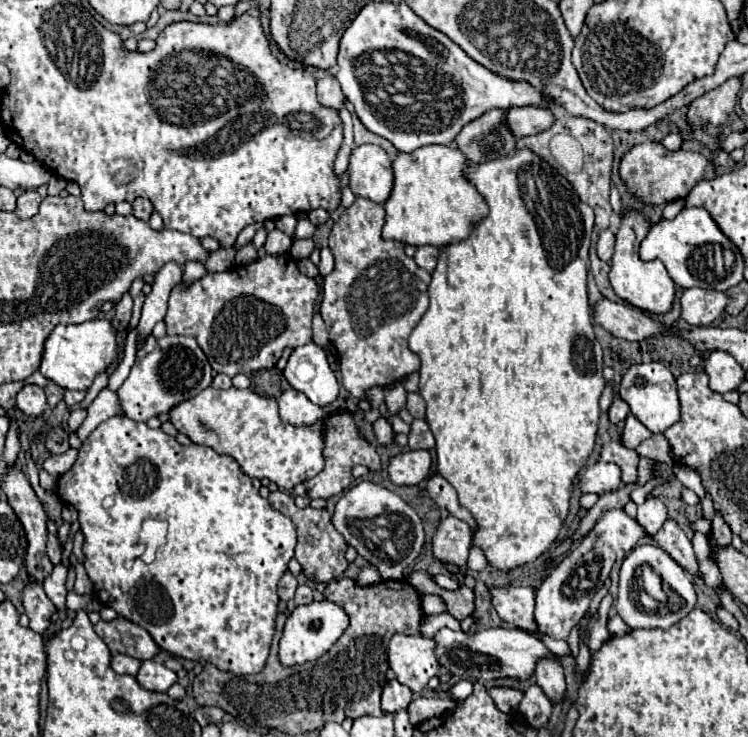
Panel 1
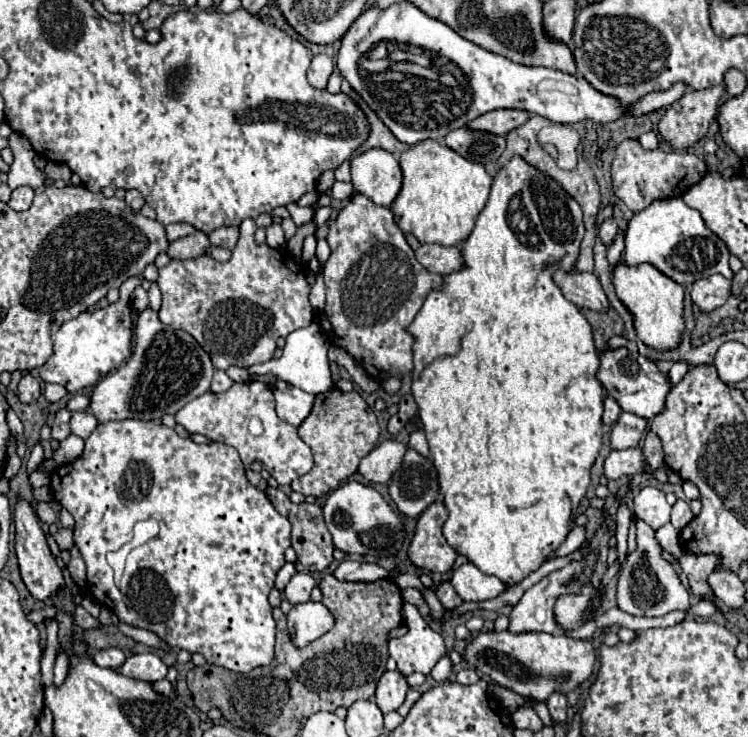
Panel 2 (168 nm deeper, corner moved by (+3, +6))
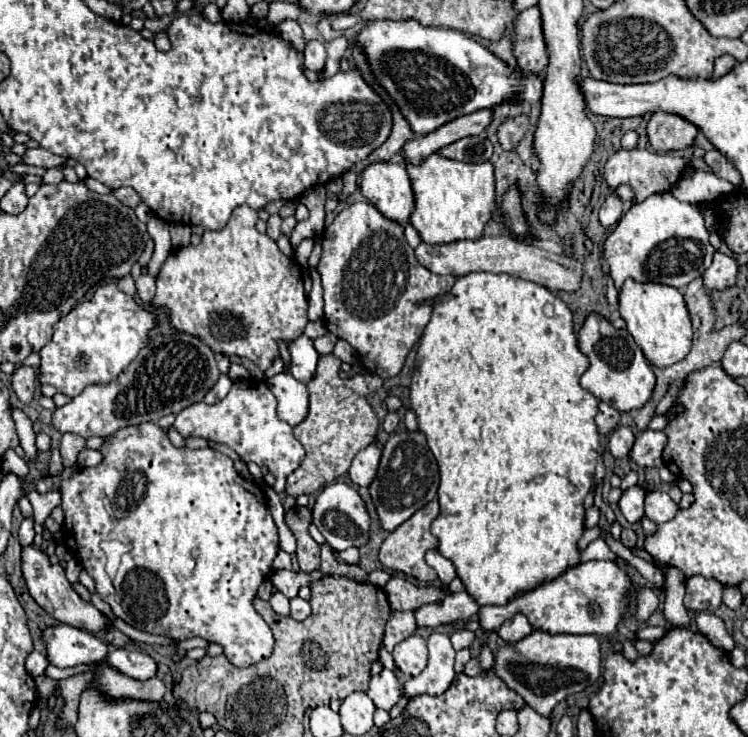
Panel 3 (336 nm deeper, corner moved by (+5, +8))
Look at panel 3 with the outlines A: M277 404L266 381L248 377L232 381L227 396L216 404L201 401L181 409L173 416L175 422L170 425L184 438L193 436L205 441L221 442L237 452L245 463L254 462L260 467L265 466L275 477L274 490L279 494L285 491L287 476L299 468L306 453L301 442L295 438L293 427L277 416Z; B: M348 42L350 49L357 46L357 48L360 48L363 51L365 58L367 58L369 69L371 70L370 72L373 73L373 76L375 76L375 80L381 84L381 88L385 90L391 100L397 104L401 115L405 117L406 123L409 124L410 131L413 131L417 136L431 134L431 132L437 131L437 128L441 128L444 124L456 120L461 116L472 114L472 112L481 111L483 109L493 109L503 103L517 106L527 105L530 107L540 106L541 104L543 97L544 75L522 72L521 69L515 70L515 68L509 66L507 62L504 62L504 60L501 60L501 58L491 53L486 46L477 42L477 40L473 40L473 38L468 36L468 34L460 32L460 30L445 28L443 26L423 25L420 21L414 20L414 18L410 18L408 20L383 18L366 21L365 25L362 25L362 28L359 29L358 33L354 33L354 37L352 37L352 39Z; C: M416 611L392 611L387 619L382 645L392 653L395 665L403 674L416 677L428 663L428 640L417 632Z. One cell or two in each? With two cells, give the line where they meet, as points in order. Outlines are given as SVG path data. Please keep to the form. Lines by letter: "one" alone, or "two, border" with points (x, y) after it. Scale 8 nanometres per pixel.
A: one
B: one
C: two, border (414, 634), (401, 640), (393, 648), (392, 653)

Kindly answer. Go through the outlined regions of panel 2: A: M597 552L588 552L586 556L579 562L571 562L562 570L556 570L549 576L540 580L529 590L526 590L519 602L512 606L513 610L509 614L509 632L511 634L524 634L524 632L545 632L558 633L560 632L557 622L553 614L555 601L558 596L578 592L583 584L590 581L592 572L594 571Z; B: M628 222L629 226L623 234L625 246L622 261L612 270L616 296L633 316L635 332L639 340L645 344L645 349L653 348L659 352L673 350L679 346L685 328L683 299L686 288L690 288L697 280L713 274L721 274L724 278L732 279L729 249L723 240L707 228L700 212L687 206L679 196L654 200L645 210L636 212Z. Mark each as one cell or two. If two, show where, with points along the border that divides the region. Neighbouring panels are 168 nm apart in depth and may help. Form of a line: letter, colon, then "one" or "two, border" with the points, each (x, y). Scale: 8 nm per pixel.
A: one
B: two, border (621, 261), (629, 266), (639, 263), (650, 263), (685, 288)

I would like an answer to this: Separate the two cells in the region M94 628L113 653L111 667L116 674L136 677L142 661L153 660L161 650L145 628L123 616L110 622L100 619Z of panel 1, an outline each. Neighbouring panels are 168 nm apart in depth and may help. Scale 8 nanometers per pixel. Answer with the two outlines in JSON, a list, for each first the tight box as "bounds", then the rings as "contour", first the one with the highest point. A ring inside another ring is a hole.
[{"bounds":[94,615,161,661],"contour":[[[118,615],[110,622],[100,619],[94,628],[111,653],[126,654],[146,661],[153,660],[161,650],[145,628],[123,616]]]},{"bounds":[111,653,142,677],"contour":[[[113,653],[111,667],[116,674],[129,675],[136,677],[139,672],[139,668],[142,665],[142,661],[132,658],[132,656],[126,656],[126,654]]]}]

